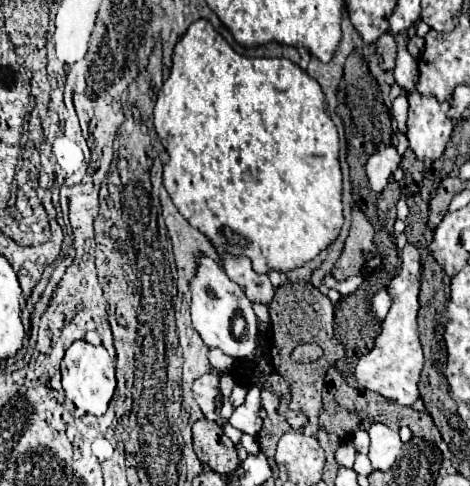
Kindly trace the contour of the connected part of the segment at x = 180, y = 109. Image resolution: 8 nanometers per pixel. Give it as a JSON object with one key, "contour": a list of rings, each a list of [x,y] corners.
{"contour":[[[200,18],[192,22],[186,34],[178,40],[172,52],[172,70],[168,80],[164,82],[162,90],[158,92],[158,100],[154,106],[154,128],[166,148],[170,160],[164,166],[164,186],[180,210],[180,214],[200,232],[208,236],[214,246],[222,246],[226,252],[248,256],[254,264],[256,272],[270,272],[270,270],[292,270],[302,266],[304,262],[318,256],[322,248],[328,248],[330,242],[338,236],[344,216],[342,216],[342,172],[338,164],[338,132],[330,116],[324,108],[324,92],[320,84],[308,76],[300,66],[290,62],[288,58],[250,58],[238,54],[216,30],[214,26]]]}

